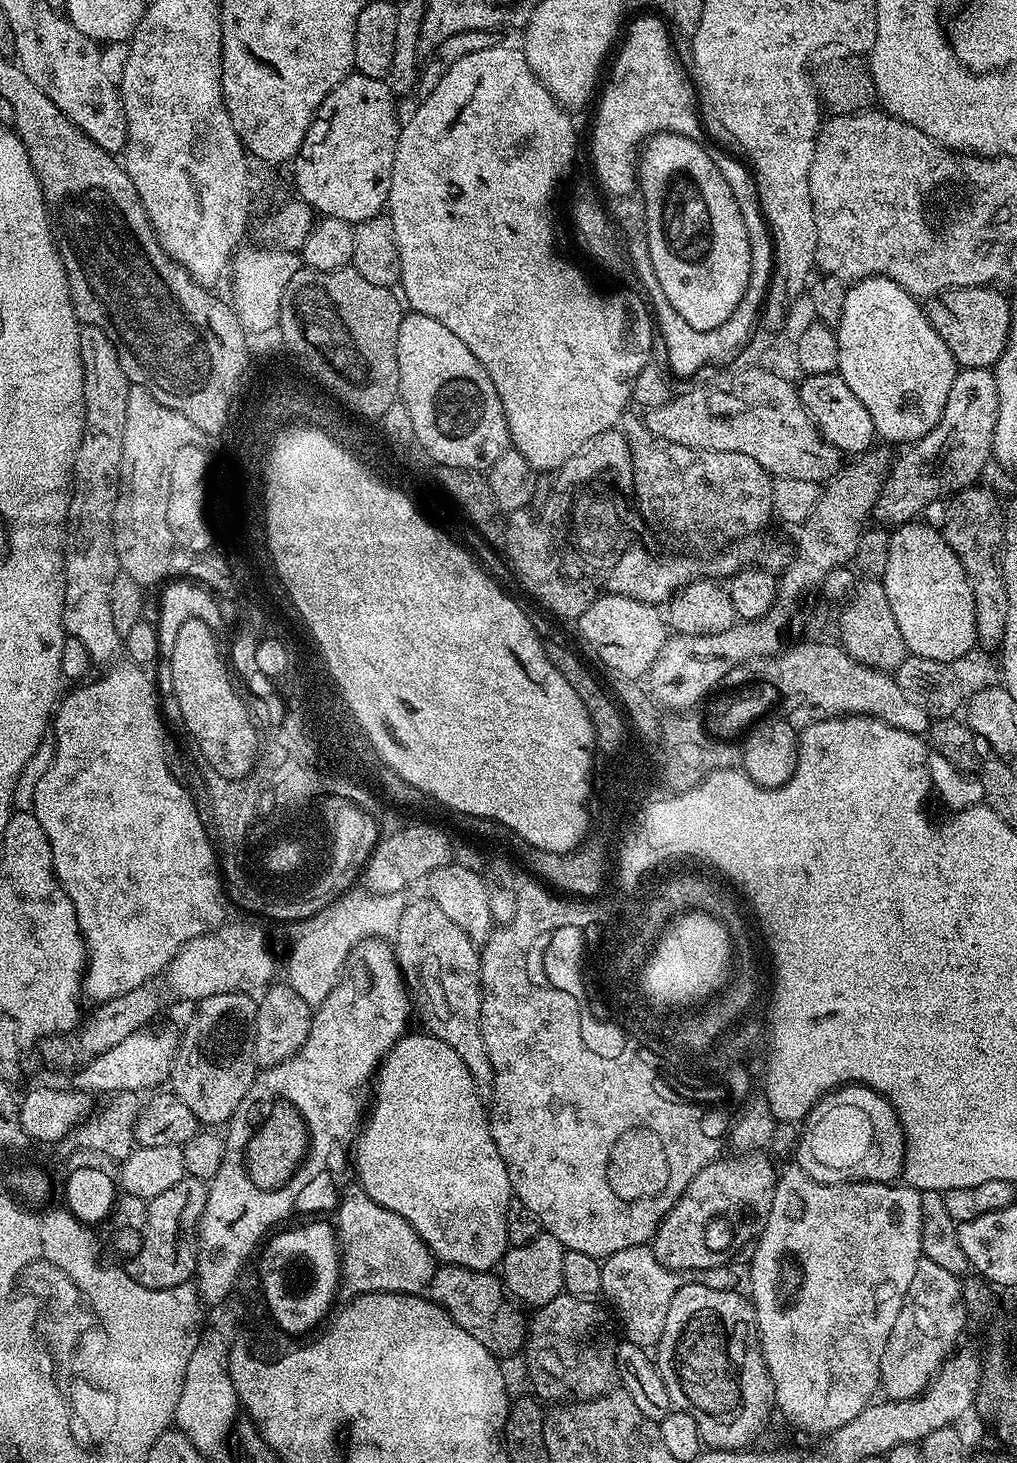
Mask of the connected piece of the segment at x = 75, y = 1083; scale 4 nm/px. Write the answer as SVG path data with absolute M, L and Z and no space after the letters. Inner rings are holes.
M160 1028L157 1032L148 1032L152 1030L141 1030L130 1034L130 1038L126 1038L122 1042L118 1042L118 1046L114 1046L110 1050L106 1050L100 1056L94 1056L87 1064L75 1069L76 1077L73 1078L71 1087L77 1092L87 1092L89 1094L97 1094L96 1092L108 1092L104 1094L115 1094L117 1092L135 1092L143 1093L143 1088L152 1088L155 1084L160 1084L169 1079L172 1071L172 1060L176 1057L176 1049L178 1047L177 1033L172 1033L168 1028Z

